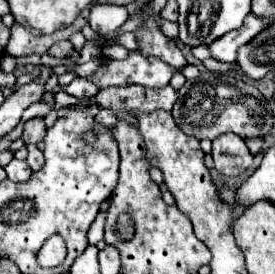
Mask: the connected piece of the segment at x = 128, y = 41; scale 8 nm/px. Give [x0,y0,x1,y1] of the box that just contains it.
[100,32,138,51]

